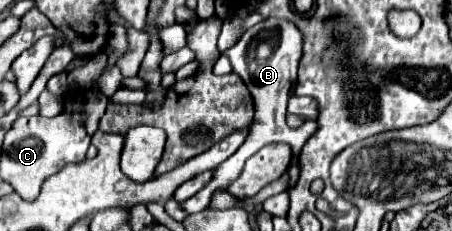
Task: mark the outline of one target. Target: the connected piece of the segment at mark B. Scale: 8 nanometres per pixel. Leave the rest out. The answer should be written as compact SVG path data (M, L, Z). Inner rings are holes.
M269 18L269 20L263 20L263 22L255 24L253 28L249 28L241 36L241 40L233 48L229 48L225 54L227 54L227 58L233 64L233 72L243 78L243 82L247 84L247 88L249 88L249 92L251 92L251 96L255 100L255 122L251 126L251 132L249 132L245 144L231 158L227 158L225 162L219 164L217 174L213 176L213 180L203 190L199 190L195 196L191 196L189 200L185 200L181 204L187 214L197 214L197 212L205 210L207 204L209 204L209 200L211 200L211 194L217 188L227 190L227 186L241 174L245 160L249 156L253 156L261 146L273 144L273 142L285 142L285 144L289 144L293 154L295 154L287 170L289 182L286 190L288 191L295 185L295 182L299 178L299 150L303 148L303 144L307 142L307 138L311 138L311 134L317 130L316 121L307 120L303 124L303 118L285 112L287 110L287 100L289 100L289 96L293 94L293 88L295 88L297 64L299 64L299 58L301 58L301 32L299 32L299 28L293 22L289 22L285 18ZM285 114L287 114L287 124L291 128L285 124Z

